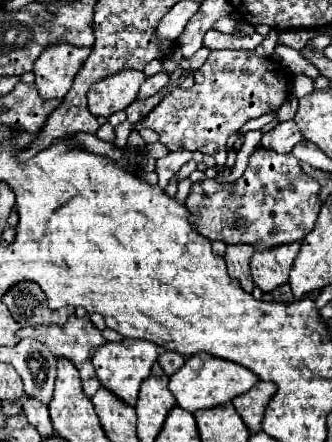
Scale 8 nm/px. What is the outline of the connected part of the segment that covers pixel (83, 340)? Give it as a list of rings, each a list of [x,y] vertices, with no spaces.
[[[71,315],[71,317],[67,319],[67,323],[63,323],[63,325],[53,325],[53,323],[51,323],[49,327],[23,327],[23,329],[17,331],[17,337],[21,337],[21,339],[23,339],[23,337],[33,337],[33,339],[41,341],[43,345],[47,345],[47,349],[49,349],[55,357],[65,357],[65,359],[69,359],[69,361],[79,369],[79,373],[81,373],[81,381],[83,381],[83,391],[85,391],[85,395],[93,397],[95,391],[101,387],[101,383],[99,383],[99,379],[97,379],[97,373],[95,373],[95,369],[93,369],[93,365],[91,365],[91,355],[93,355],[93,351],[95,351],[99,345],[105,343],[105,339],[103,339],[101,331],[99,331],[87,317],[79,319],[79,317]]]

